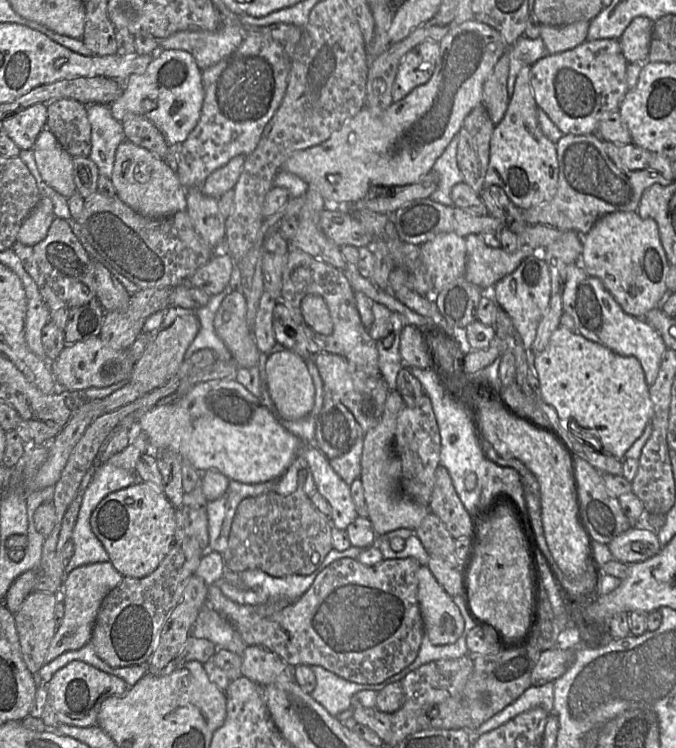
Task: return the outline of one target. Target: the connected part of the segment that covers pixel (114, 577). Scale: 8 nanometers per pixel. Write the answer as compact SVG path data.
M110 561L85 564L67 573L61 589L64 617L50 642L45 663L66 651L80 649L89 643L103 599L122 581L123 577Z

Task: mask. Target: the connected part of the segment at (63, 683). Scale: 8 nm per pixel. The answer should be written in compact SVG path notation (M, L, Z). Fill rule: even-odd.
M78 660L56 671L47 683L48 700L59 722L82 728L96 726L102 702L111 696L122 696L127 688L126 682L120 677Z

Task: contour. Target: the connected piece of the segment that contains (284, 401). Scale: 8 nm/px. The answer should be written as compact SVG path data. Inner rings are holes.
M283 350L269 356L266 362L267 385L281 417L297 420L312 410L315 389L305 360Z

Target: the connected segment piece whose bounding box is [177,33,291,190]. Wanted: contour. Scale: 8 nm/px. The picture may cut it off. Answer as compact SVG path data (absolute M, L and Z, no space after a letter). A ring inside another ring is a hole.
M246 33L241 45L218 63L201 70L204 100L197 125L178 150L177 176L185 189L201 186L217 169L236 156L250 155L258 145L262 132L271 120L286 92L291 58L282 45L263 34Z

